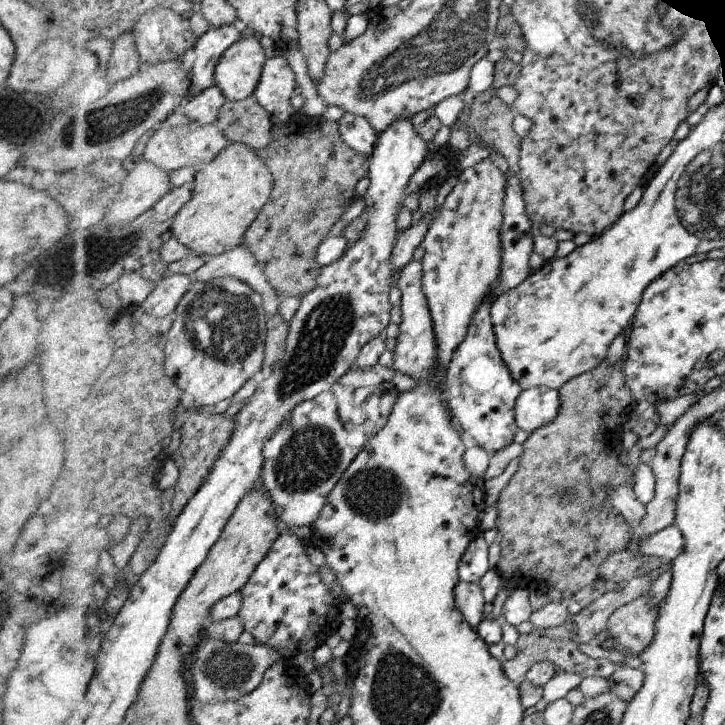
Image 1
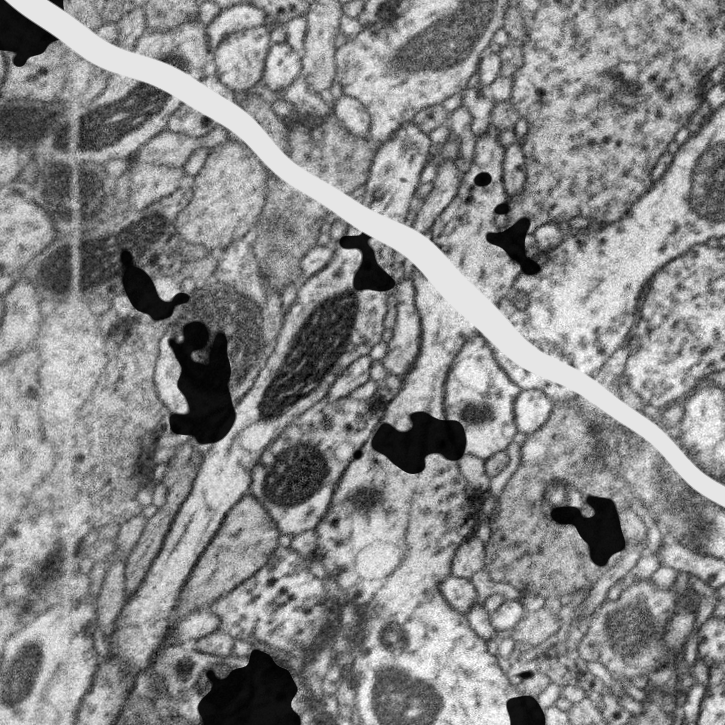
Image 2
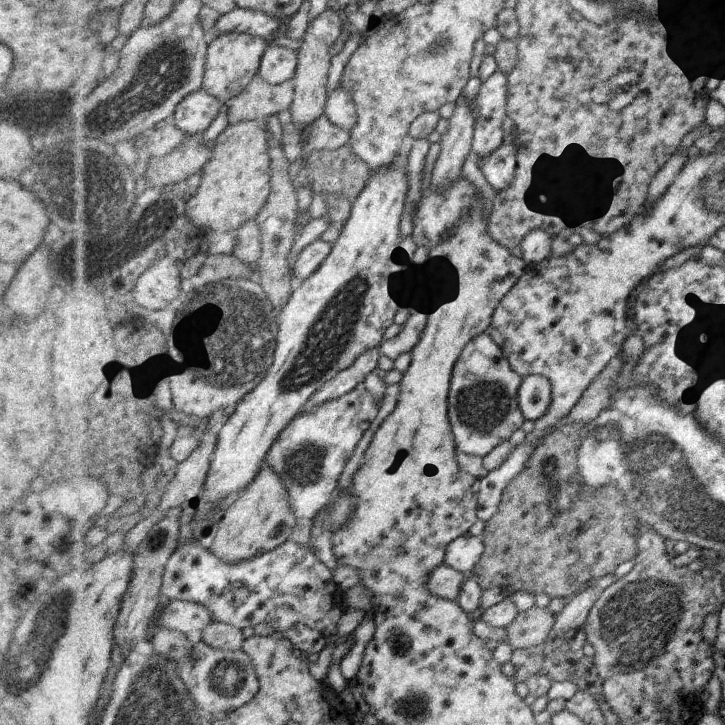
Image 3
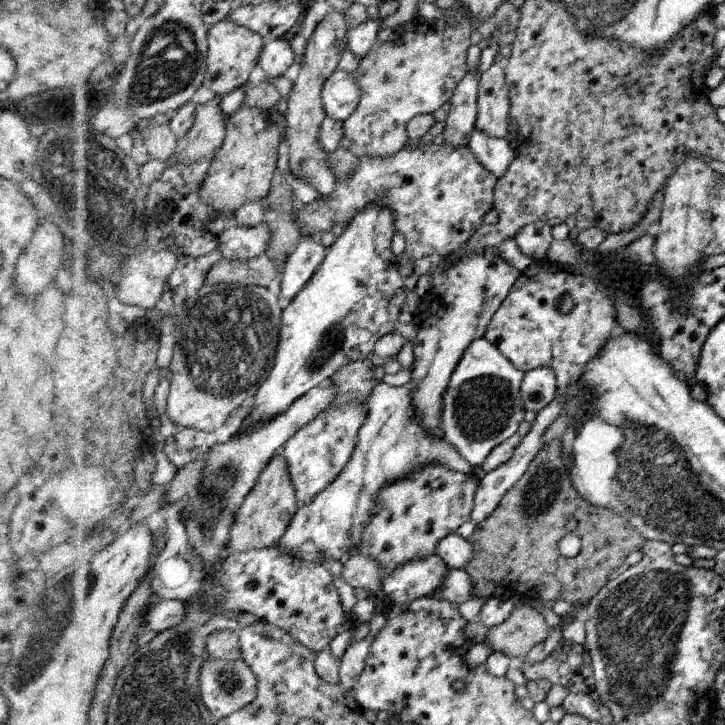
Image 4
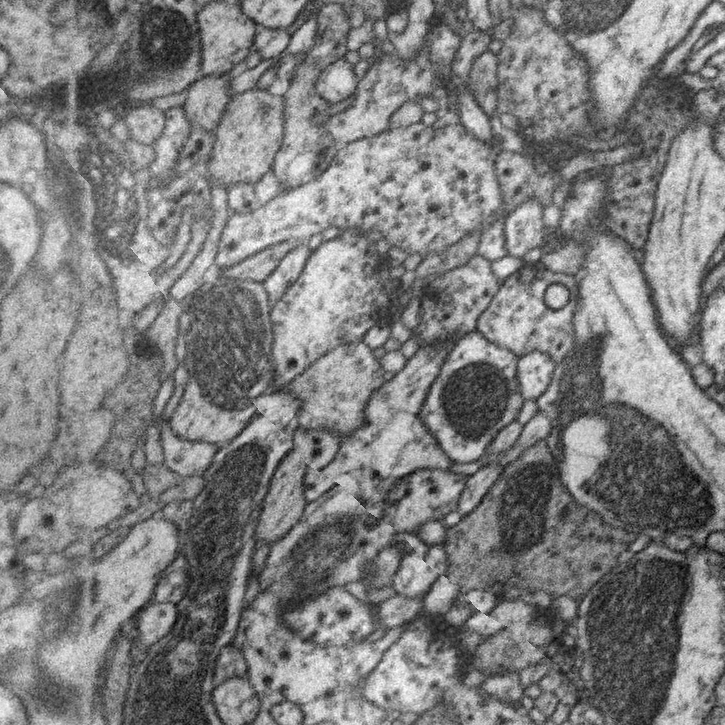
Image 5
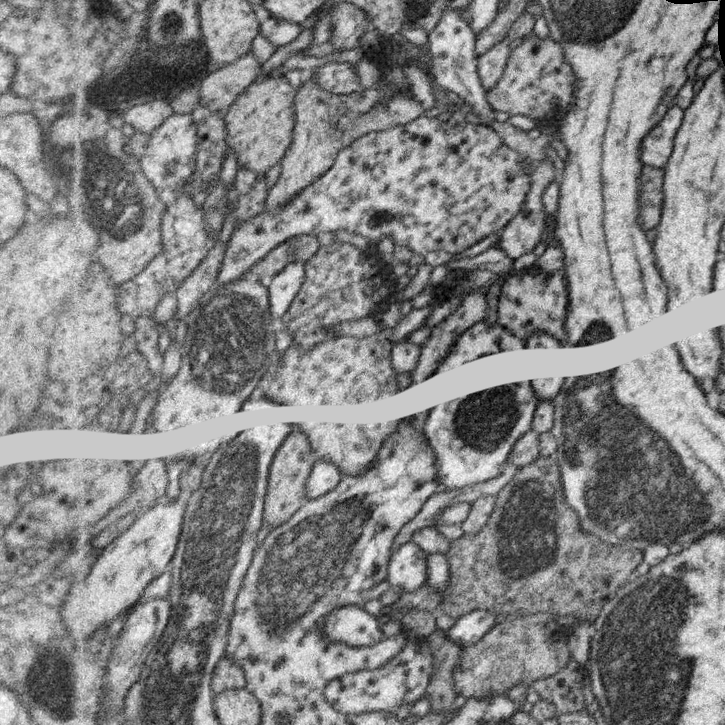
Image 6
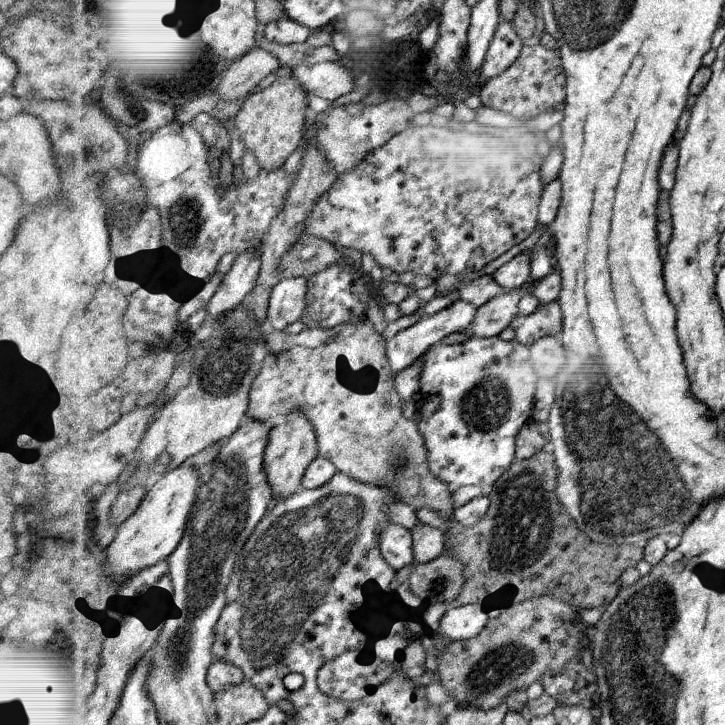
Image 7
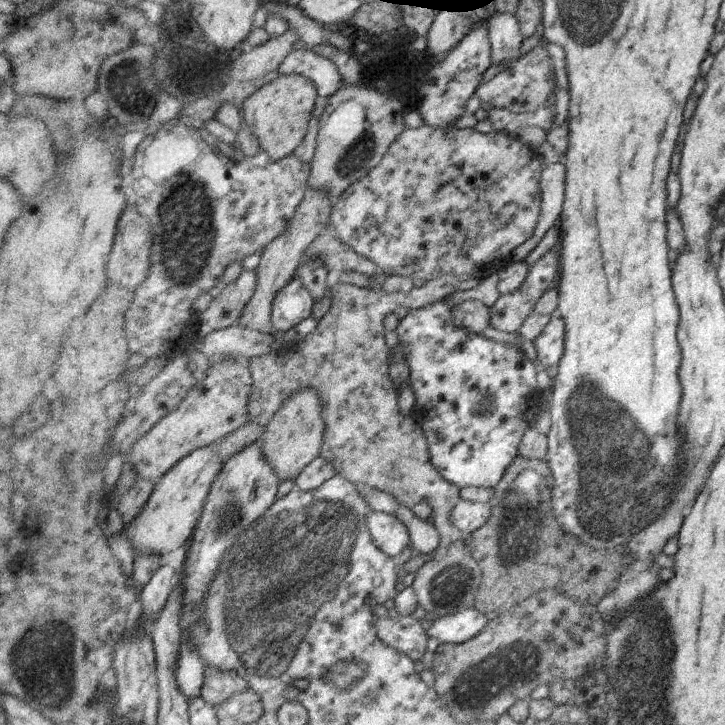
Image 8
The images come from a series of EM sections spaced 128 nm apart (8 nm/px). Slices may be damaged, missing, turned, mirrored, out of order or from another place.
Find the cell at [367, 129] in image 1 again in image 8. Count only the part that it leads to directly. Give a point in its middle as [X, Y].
[306, 62]

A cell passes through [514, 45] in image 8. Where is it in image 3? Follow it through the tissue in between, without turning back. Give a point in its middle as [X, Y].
[490, 132]

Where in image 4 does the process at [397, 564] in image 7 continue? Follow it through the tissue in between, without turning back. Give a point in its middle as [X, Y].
[420, 578]

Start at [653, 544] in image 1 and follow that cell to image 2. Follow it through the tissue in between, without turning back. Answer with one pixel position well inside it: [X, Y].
[716, 573]

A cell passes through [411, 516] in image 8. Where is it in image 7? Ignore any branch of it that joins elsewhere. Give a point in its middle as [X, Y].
[428, 541]

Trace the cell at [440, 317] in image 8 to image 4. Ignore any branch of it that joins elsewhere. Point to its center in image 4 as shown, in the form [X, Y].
[482, 408]

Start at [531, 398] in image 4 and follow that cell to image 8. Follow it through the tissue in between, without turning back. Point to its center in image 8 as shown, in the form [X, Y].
[551, 346]

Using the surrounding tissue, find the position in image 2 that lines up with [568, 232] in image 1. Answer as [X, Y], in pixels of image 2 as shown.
[575, 221]

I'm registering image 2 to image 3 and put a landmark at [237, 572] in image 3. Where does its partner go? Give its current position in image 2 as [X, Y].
[228, 585]

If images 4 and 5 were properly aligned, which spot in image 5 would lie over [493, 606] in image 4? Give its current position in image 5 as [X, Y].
[486, 598]

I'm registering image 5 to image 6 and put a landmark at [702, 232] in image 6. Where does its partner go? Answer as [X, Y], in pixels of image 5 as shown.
[698, 241]

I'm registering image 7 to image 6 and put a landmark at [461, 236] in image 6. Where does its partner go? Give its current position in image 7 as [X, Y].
[465, 254]

